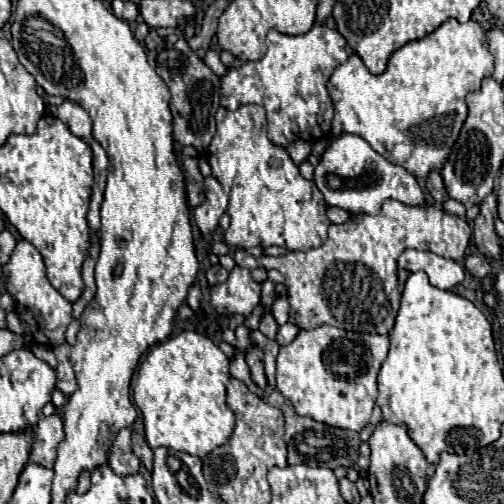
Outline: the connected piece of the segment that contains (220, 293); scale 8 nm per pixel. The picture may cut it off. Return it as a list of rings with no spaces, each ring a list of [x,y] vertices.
[[[236,266],[224,284],[212,286],[212,306],[220,314],[248,316],[260,302],[260,284],[250,278],[248,268]]]

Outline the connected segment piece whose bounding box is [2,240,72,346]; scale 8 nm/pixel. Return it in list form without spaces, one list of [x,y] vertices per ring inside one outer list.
[[[26,240],[16,244],[16,250],[10,256],[10,262],[2,266],[6,278],[6,290],[16,298],[20,318],[30,326],[36,342],[46,346],[58,346],[64,342],[64,332],[72,322],[72,304],[52,288],[46,278],[46,266],[42,262],[40,252]]]

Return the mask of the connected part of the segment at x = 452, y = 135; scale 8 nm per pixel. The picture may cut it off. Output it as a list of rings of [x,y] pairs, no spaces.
[[[448,18],[432,34],[392,52],[388,68],[378,76],[370,74],[360,56],[352,54],[328,80],[328,92],[334,102],[332,136],[362,136],[386,158],[390,158],[396,142],[410,142],[414,150],[404,168],[422,182],[430,172],[444,168],[468,116],[466,94],[480,90],[482,78],[490,76],[492,70],[494,64],[486,48],[484,28],[474,20],[460,24]]]

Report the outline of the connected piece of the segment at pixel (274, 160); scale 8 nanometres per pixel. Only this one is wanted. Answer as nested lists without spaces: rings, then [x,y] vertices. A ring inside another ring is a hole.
[[[246,104],[238,110],[220,108],[216,114],[216,134],[208,147],[208,164],[212,176],[222,184],[228,194],[228,216],[230,228],[224,234],[224,242],[228,246],[286,246],[288,250],[306,252],[310,248],[322,246],[326,240],[326,232],[330,220],[326,218],[326,202],[322,192],[314,182],[302,178],[298,166],[292,162],[288,152],[282,146],[276,146],[268,140],[268,122],[266,112],[258,104]]]

